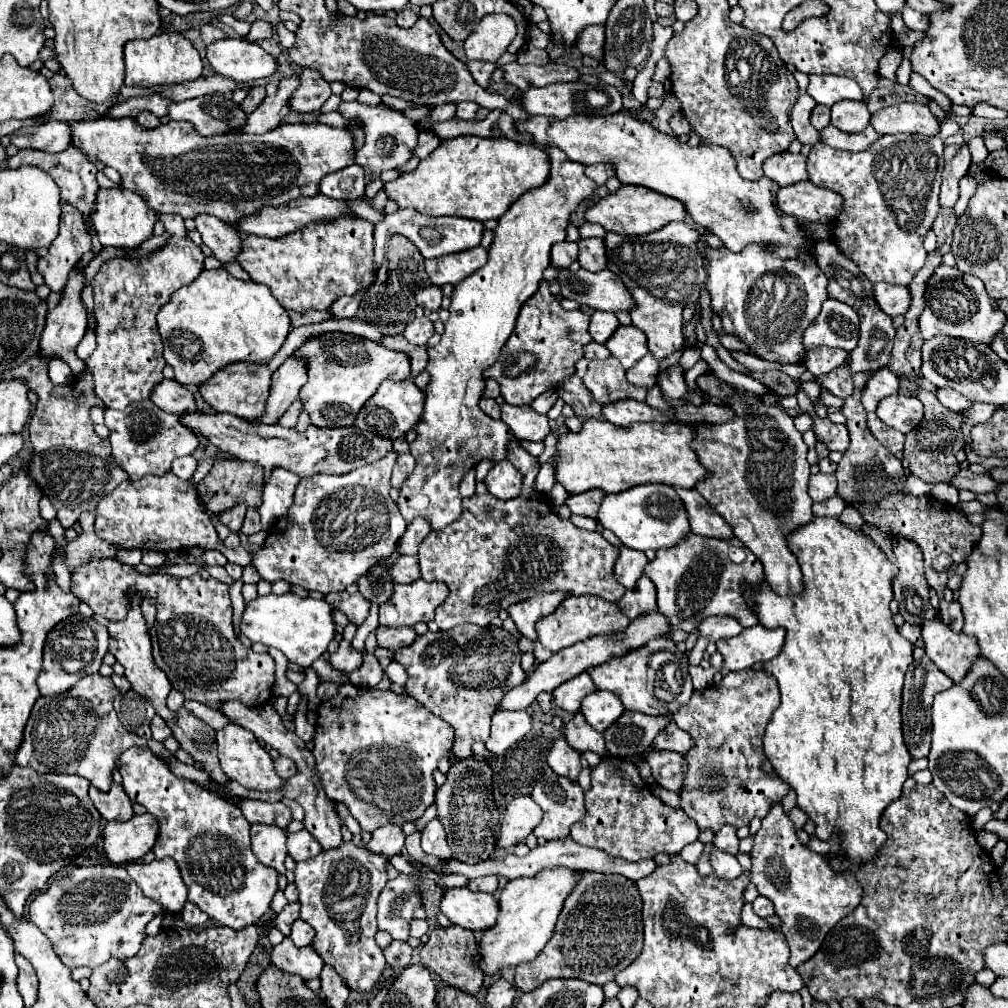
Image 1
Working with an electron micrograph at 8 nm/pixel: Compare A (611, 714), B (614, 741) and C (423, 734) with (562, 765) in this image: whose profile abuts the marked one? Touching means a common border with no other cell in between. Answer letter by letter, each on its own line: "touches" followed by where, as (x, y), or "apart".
A: apart
B: apart
C: apart

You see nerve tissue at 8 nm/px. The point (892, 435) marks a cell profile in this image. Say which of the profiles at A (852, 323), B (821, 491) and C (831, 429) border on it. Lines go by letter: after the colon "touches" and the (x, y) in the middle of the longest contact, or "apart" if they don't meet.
A: apart
B: apart
C: apart

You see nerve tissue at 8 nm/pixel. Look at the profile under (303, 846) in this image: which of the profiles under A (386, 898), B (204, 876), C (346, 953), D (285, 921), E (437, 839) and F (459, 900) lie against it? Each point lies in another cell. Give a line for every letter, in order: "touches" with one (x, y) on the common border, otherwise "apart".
A: apart
B: apart
C: touches (310, 857)
D: apart
E: apart
F: apart

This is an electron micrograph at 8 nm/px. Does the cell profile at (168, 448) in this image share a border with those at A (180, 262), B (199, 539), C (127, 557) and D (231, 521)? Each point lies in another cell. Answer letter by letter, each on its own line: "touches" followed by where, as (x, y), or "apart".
A: touches (127, 406)
B: touches (149, 474)
C: apart
D: apart

